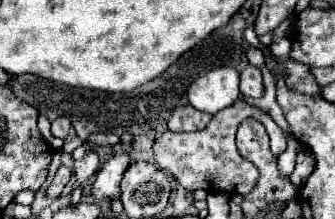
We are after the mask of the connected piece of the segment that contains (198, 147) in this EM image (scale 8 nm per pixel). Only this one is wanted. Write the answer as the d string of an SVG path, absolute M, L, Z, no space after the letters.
M238 98L234 104L220 110L218 114L214 114L208 128L204 128L200 132L178 134L178 132L168 130L162 136L158 136L154 142L154 160L164 172L168 172L178 184L182 184L190 192L202 188L206 192L226 192L226 194L244 194L246 196L254 190L254 186L260 178L258 168L238 154L238 148L234 142L236 130L240 126L240 122L246 118L254 118L266 126L266 132L270 136L270 150L274 156L280 156L286 150L284 134L280 132L280 128L276 128L276 122L272 122L272 118L266 112L258 112L258 108L252 108Z

